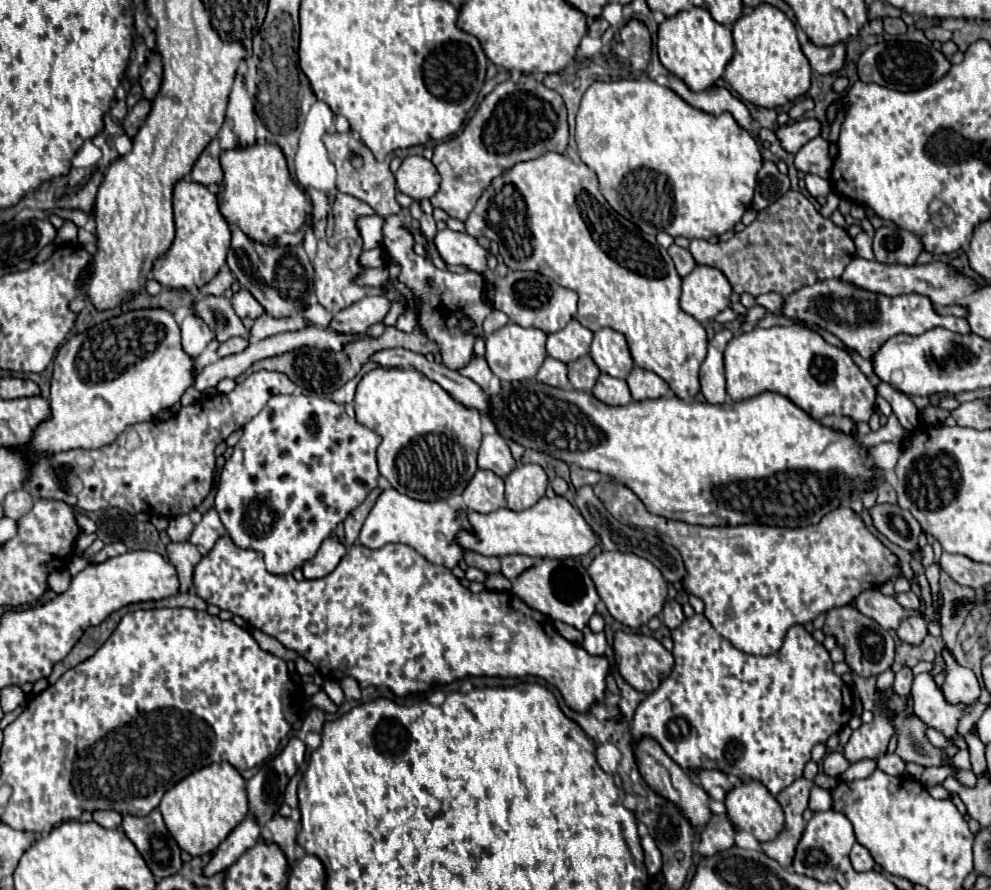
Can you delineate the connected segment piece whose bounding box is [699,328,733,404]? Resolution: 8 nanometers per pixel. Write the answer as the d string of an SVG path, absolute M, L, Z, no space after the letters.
M727 328L717 332L715 338L709 342L707 358L701 364L699 382L701 382L701 392L709 404L723 404L727 400L725 374L723 374L723 352L731 338L733 338L733 332Z

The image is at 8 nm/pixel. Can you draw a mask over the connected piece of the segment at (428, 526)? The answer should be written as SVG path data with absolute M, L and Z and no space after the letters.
M387 488L379 494L375 506L371 508L365 526L361 528L359 542L371 550L383 548L385 544L407 544L415 548L421 556L425 556L429 562L455 568L465 554L465 550L457 542L457 536L463 530L473 532L465 508L453 508L447 502L413 500L393 488Z

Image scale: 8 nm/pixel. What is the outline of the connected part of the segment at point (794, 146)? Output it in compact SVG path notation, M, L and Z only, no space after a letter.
M801 118L797 122L777 128L777 136L781 140L781 146L793 154L801 146L805 146L809 140L817 138L819 134L821 134L821 122L817 118Z

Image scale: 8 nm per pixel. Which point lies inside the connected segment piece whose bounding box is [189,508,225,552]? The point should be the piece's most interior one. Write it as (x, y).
(210, 529)

